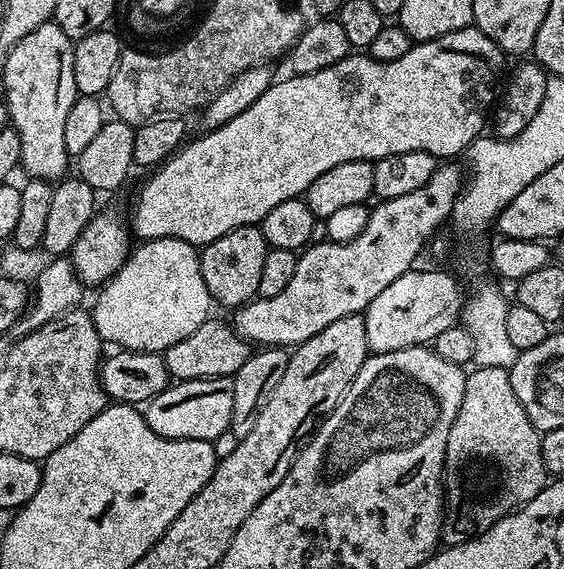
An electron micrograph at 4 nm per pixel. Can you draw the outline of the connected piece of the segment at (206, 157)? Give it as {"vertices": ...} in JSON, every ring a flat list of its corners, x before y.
{"vertices":[[471,27,452,31,448,35,437,37,431,41,419,41,411,44,408,55,404,55,401,59,392,59,392,63,380,63,365,52,354,51,349,57,340,59,340,63,332,63,332,67,324,67,324,71,286,75,283,81,275,80,268,87,268,91,264,91,264,95,260,95,260,99,256,99,256,103,252,103,252,107,248,107,248,111,240,111,240,115,228,119,228,123,224,123,220,128,203,132,203,137,183,144,173,157,163,161,151,172,154,174,143,183,142,190,138,193,138,202,134,205,133,236,147,241,155,241,161,237,178,237,189,245,204,247,208,243,220,239,220,235,228,235,228,231,232,231,236,227,258,225,266,218,268,211,272,211,272,207,293,197,301,198,312,183,312,179,324,175,324,171,330,170,331,167,340,167,340,163,352,163,353,161,373,163,384,155,396,155,404,151,428,151,439,159,454,159,457,153,458,156,465,154,466,148,478,137,483,136,485,129,482,128,485,125,487,128,488,114,495,104,496,90,499,88,500,78,503,76,502,60,504,60,502,48,496,43,492,43,492,39,488,39,488,35,484,35,476,27]]}

